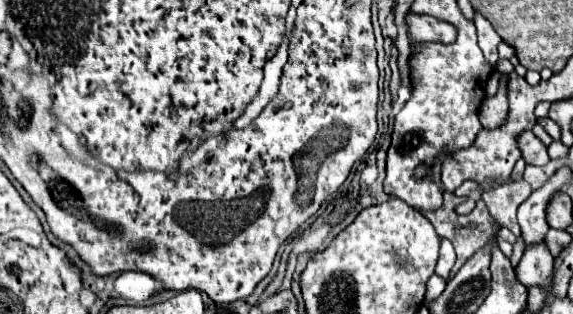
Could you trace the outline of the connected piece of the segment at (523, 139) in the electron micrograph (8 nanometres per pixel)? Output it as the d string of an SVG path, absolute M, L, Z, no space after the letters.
M525 130L517 136L517 146L519 146L519 152L521 152L525 164L545 166L549 162L549 154L547 154L545 144L531 130Z

